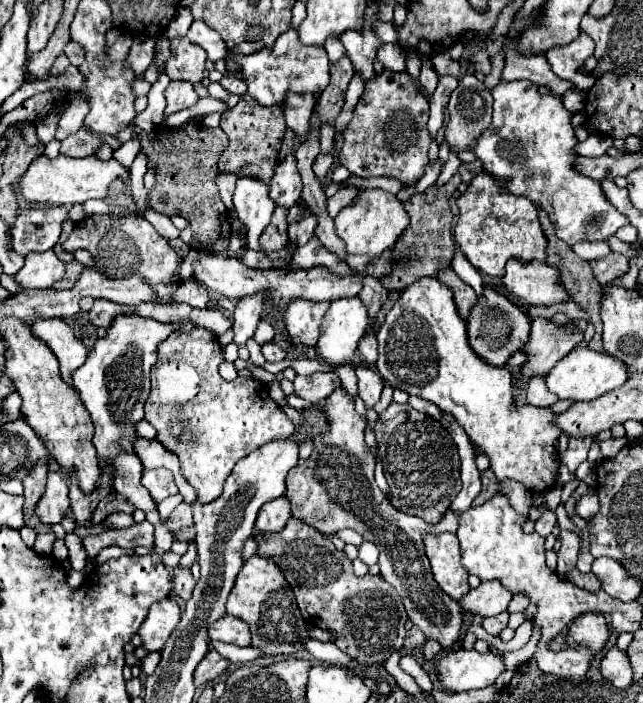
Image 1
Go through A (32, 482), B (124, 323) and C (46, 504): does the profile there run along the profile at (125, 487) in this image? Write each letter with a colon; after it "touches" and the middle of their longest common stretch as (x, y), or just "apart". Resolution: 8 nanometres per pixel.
A: apart
B: touches (114, 465)
C: apart

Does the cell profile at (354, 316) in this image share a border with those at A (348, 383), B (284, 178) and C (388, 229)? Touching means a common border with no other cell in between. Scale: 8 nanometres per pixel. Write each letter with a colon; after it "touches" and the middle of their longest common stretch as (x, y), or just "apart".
A: touches (344, 363)
B: apart
C: apart

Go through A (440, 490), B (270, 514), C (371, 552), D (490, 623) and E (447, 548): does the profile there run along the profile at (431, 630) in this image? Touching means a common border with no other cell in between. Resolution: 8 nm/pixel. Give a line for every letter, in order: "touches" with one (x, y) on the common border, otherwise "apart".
A: touches (415, 515)
B: touches (290, 505)
C: touches (377, 547)
D: apart
E: touches (429, 562)

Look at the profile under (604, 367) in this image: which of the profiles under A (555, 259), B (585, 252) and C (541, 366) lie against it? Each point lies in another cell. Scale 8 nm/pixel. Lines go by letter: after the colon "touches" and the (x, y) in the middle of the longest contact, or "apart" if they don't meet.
A: touches (595, 350)
B: apart
C: touches (559, 360)

